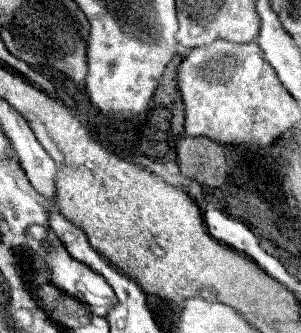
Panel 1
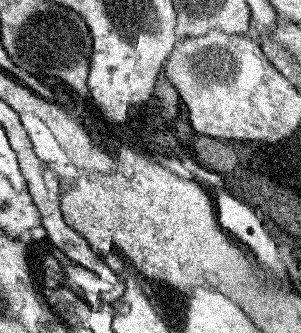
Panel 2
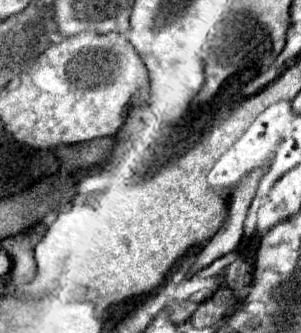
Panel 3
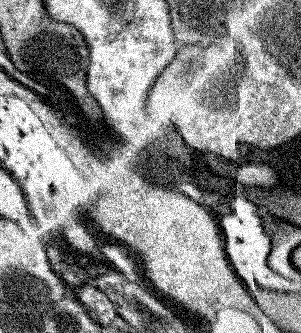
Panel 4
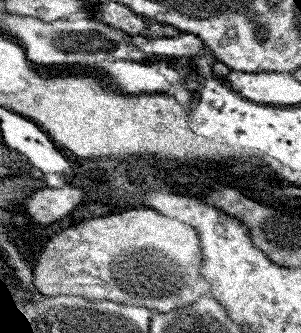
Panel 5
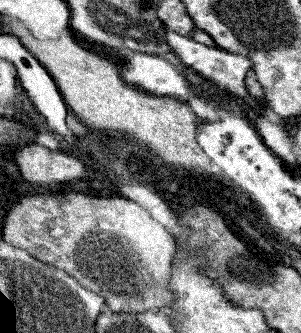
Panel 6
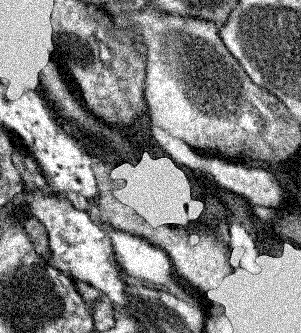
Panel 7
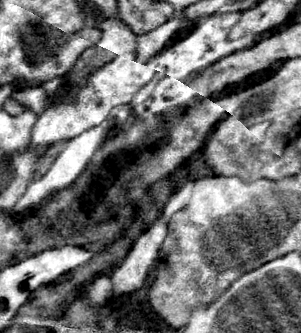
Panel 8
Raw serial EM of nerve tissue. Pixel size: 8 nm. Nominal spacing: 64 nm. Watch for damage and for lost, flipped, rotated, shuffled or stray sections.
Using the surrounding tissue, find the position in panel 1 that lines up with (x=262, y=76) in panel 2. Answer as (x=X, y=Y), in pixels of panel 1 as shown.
(x=262, y=81)

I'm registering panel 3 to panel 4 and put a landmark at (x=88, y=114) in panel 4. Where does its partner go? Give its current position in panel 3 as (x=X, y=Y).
(x=200, y=108)

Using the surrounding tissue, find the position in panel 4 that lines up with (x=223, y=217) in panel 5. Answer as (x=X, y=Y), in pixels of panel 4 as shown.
(x=107, y=100)

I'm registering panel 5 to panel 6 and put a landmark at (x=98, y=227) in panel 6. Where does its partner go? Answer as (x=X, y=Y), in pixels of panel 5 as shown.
(x=121, y=242)

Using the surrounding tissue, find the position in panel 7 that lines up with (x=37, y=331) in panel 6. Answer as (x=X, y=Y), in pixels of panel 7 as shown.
(x=291, y=23)

